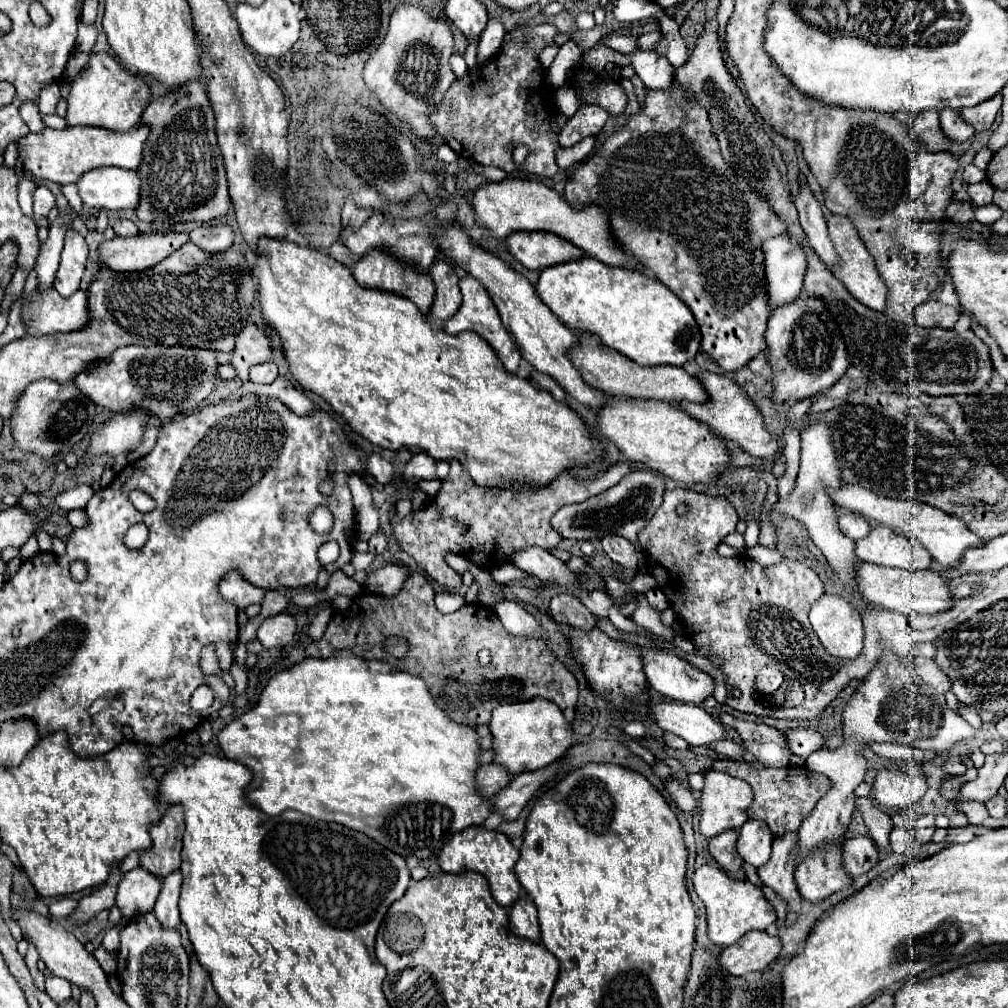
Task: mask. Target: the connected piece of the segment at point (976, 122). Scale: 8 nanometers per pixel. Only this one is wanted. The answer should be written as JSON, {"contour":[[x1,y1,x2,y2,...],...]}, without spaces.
{"contour":[[1002,93,994,95,992,99,986,99,984,103,978,103,976,107,962,109,960,115,976,131,986,131,986,129,990,129,994,125,994,119,1000,113,1000,109,1002,109]]}

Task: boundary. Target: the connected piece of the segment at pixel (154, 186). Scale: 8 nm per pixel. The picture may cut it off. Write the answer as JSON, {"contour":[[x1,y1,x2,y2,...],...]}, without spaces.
{"contour":[[190,83,180,91,168,93,168,115,166,97,154,99,142,113,140,125,148,125,150,135,136,171,142,191,134,215,144,227,156,233,164,233,184,221,212,223,230,209,224,161,216,143,214,109,208,105,210,101,202,93,202,85]]}

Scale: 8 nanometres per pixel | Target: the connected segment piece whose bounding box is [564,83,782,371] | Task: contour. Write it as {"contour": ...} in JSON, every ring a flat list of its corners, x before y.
{"contour":[[676,83,670,91,648,89,644,109,638,115,634,115,620,131,610,135,606,139,606,143,602,145,602,149,592,159,582,163,582,167,578,167,574,171,574,175,566,183,564,197,576,211,580,211,582,207,588,207,588,205,596,205,606,213,606,219,610,225,610,235,614,235,614,243,622,251,626,251,630,257,634,257,646,271,656,275,656,279,660,279,664,285,668,285,690,307,690,311,694,313,694,317,700,325,700,331,702,331,702,351,708,353,712,357,712,361,718,363,724,371,738,371,750,359,754,359,760,351,764,351,764,347,766,347,764,331,766,331,768,315,766,315,766,289,764,289,764,285,766,285,764,283,764,259,762,259,760,243,768,237,782,235,782,219,778,219,774,215,774,211,770,211,768,203,764,203,754,191,750,191,746,179,742,179,742,177,734,175,734,171,730,171,730,167,726,165,726,161,720,155,718,141,712,133,712,125,708,121,706,109,686,101,682,89]]}

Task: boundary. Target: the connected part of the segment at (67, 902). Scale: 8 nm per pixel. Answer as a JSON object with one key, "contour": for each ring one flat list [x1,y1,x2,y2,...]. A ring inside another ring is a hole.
{"contour":[[63,897,54,901,49,906,49,913,55,917,65,917,70,915,77,905,78,901,69,897]]}

